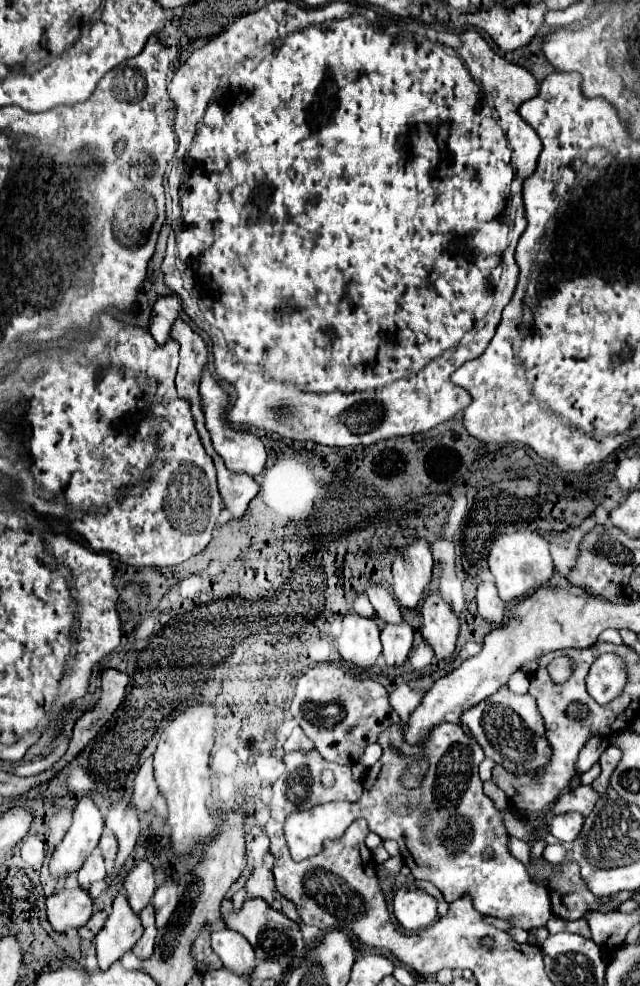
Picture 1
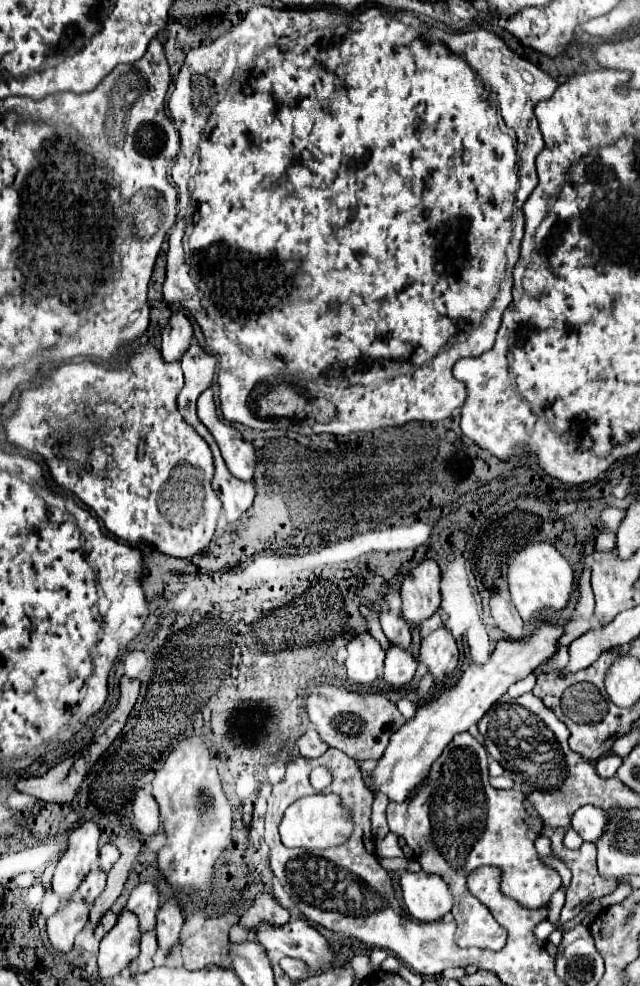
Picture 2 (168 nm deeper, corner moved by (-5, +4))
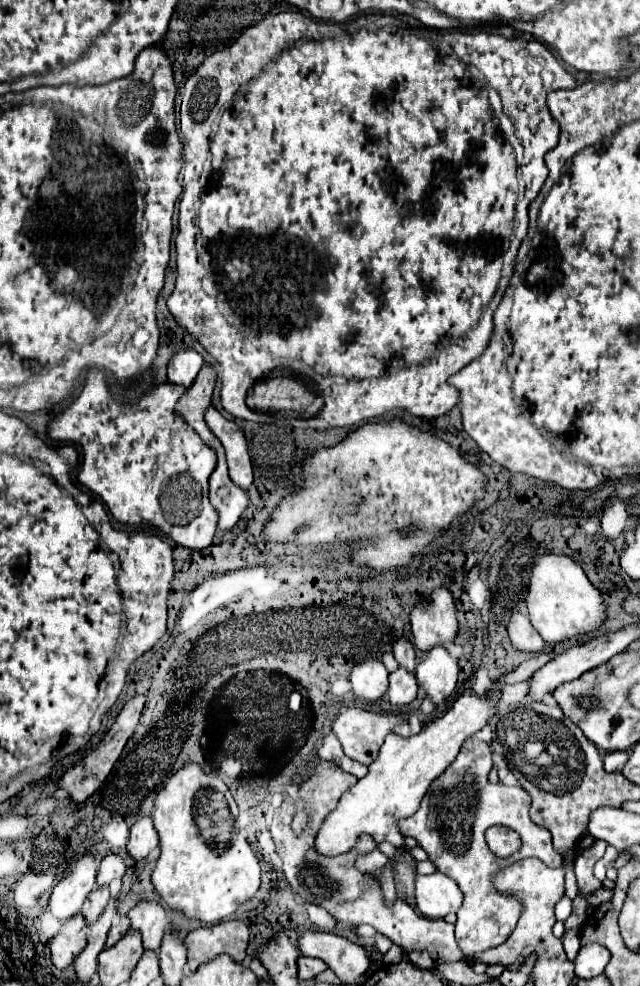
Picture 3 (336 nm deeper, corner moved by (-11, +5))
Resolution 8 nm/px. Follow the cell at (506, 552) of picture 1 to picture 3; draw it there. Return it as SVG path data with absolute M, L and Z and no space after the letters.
M545 554L539 558L531 574L527 608L531 624L541 634L541 638L551 646L561 644L565 640L573 640L579 634L595 632L607 620L603 594L589 582L583 568L569 556Z

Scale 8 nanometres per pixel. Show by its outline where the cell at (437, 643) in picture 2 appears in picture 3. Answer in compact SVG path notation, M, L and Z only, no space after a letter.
M435 646L431 652L427 652L417 666L415 678L419 688L431 698L435 706L443 704L457 684L459 666L457 660L449 656L449 652L443 646Z

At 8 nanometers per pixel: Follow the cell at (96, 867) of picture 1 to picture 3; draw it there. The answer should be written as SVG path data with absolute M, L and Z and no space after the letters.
M107 886L95 888L95 890L89 894L89 898L85 900L85 904L83 904L83 908L81 908L81 914L83 914L83 918L87 920L87 924L93 924L93 922L101 916L101 912L103 912L105 906L107 906L107 902L109 902L109 888L107 888Z

